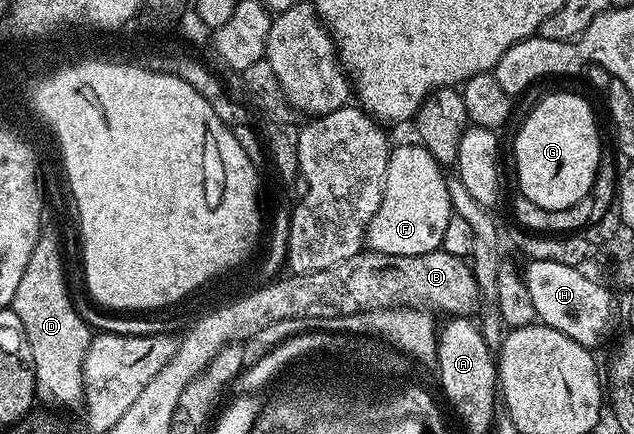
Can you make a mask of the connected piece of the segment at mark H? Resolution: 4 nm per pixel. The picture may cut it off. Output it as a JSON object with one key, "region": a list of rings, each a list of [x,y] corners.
{"region":[[[529,260],[524,267],[524,278],[528,293],[532,296],[532,305],[538,319],[545,327],[572,337],[580,345],[591,349],[606,335],[610,327],[610,318],[614,315],[614,303],[610,295],[594,279],[585,275],[585,270],[572,265],[560,265],[555,261]]]}

